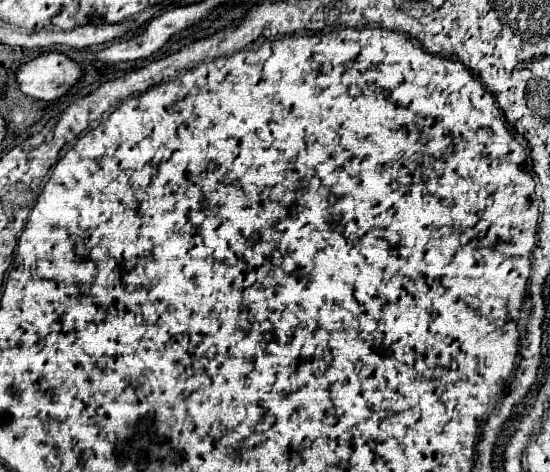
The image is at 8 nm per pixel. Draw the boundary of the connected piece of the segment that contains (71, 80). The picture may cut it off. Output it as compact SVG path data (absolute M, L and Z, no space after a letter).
M60 52L40 54L16 70L18 90L34 100L56 100L82 76L82 68Z

